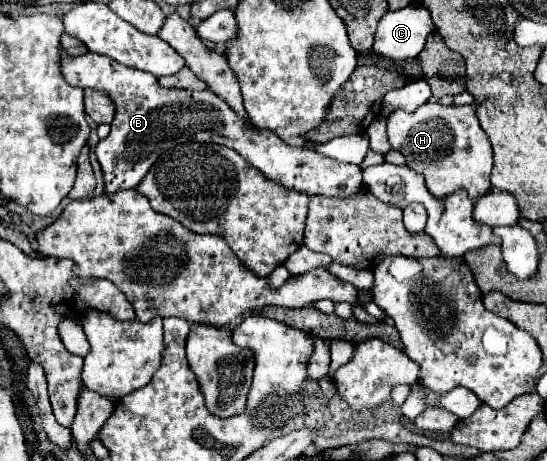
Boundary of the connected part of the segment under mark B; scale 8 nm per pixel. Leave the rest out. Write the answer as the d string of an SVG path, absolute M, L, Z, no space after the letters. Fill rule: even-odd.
M61 53L63 77L75 87L93 87L107 91L117 107L107 139L99 141L95 155L105 175L105 193L117 193L121 189L133 189L147 175L155 159L171 145L187 141L219 143L235 149L249 165L259 169L269 181L279 183L285 189L295 189L309 197L353 197L363 191L361 167L345 165L335 159L323 159L305 147L291 147L275 133L257 127L243 127L227 103L223 103L213 91L185 91L163 89L157 79L145 71L123 67L121 63L89 53L81 57L67 57Z

